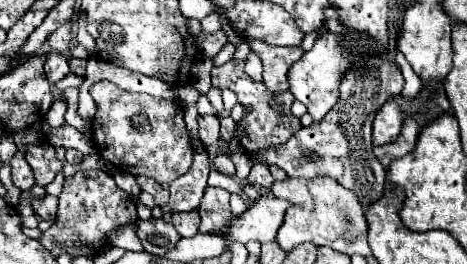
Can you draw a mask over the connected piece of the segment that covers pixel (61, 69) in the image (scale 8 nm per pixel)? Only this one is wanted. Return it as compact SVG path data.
M50 52L48 54L48 60L46 60L46 66L44 66L44 72L46 72L46 78L56 84L58 80L62 80L64 76L70 74L70 68L68 68L68 58L64 54L58 54L58 52Z

